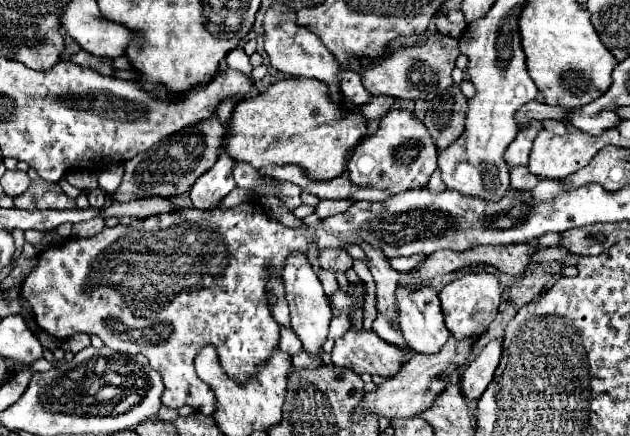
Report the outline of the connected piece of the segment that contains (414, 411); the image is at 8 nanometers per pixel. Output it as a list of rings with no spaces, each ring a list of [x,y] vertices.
[[[449,336],[447,344],[437,354],[417,354],[415,352],[411,360],[399,370],[397,376],[385,380],[375,392],[365,394],[361,406],[357,408],[355,420],[367,412],[373,412],[385,418],[409,418],[409,416],[417,416],[423,410],[431,408],[435,400],[441,396],[441,392],[445,390],[445,386],[449,384],[449,378],[467,362],[475,342],[477,338],[471,338],[471,340],[467,338],[465,342],[457,342],[453,336]]]

